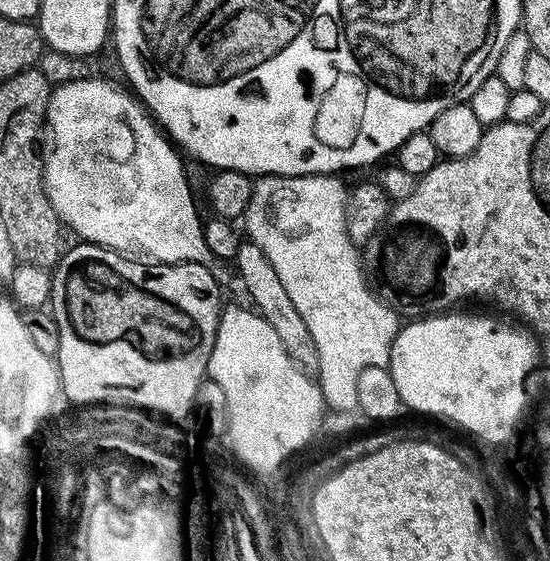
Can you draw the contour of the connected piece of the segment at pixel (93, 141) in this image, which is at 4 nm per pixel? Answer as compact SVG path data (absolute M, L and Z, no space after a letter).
M93 76L72 80L68 84L60 84L51 89L46 124L49 137L54 137L54 147L51 150L49 147L44 161L46 164L46 191L48 200L52 200L52 208L56 208L59 218L69 229L71 226L79 234L77 237L83 242L95 242L97 246L106 246L109 250L115 250L117 254L124 254L147 264L171 266L177 262L197 262L202 267L208 268L219 289L226 290L233 285L236 286L240 279L233 265L225 258L214 256L209 250L208 244L205 243L204 222L203 219L198 219L198 210L194 207L194 194L190 191L189 184L186 183L186 170L182 167L181 160L178 159L179 151L172 145L171 139L159 129L155 119L147 113L141 101L135 100L129 93L127 94L121 94L112 83L105 82L102 78L93 78Z

